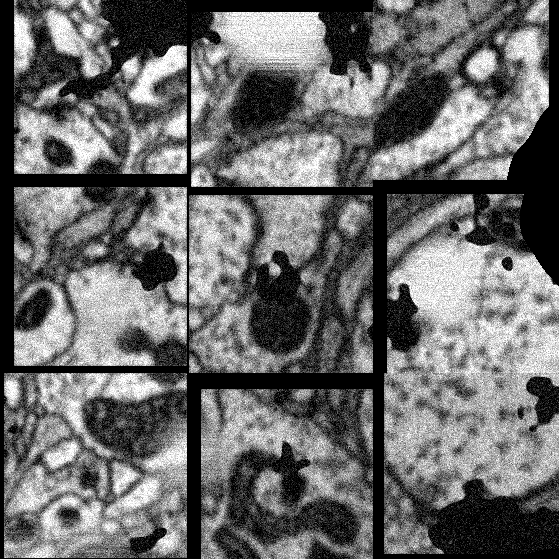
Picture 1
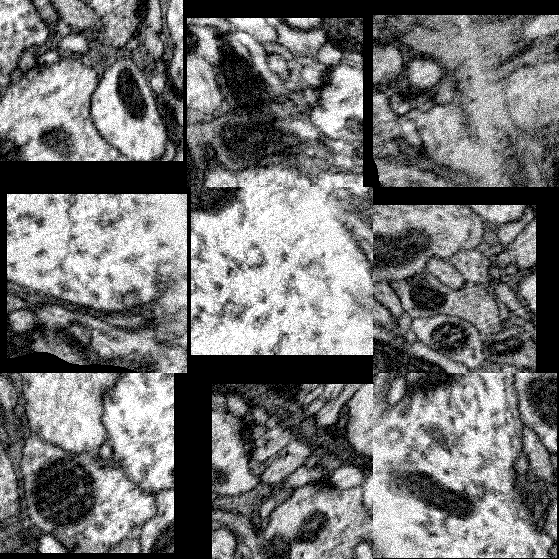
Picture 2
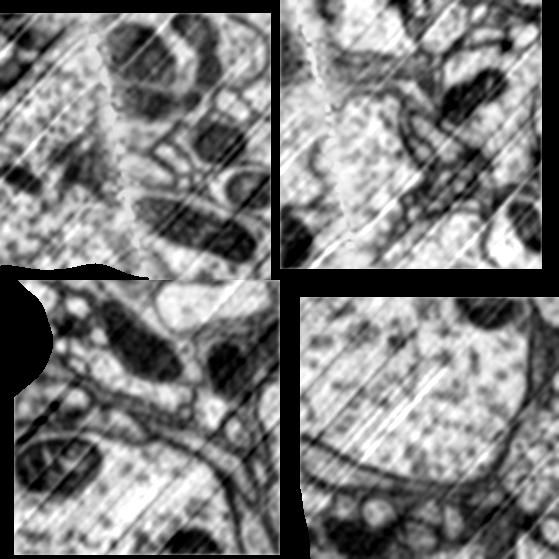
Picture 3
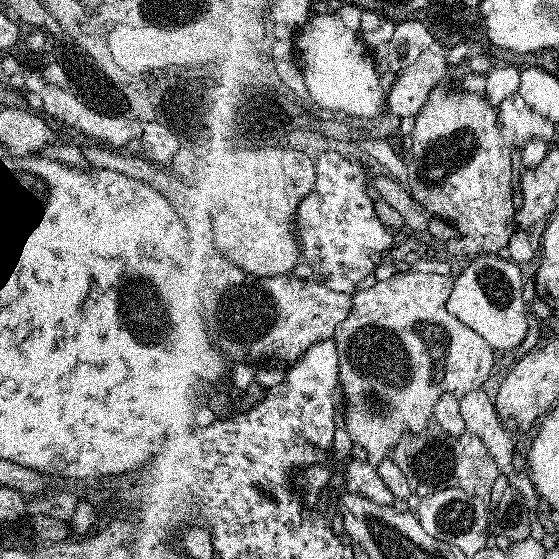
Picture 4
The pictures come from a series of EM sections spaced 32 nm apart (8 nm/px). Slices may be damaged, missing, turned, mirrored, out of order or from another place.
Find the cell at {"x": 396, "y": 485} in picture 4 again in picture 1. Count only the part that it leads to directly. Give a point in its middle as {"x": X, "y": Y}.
{"x": 123, "y": 475}

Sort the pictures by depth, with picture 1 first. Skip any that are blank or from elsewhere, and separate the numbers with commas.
1, 2, 3, 4

